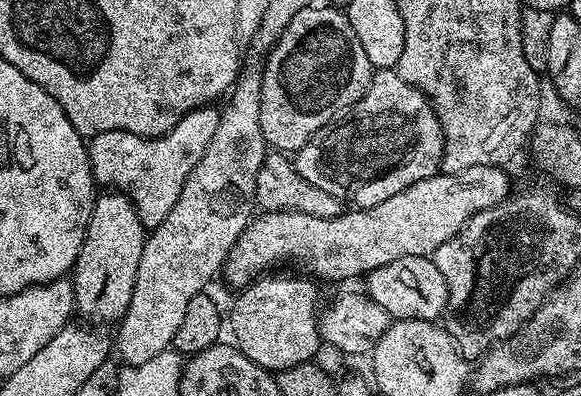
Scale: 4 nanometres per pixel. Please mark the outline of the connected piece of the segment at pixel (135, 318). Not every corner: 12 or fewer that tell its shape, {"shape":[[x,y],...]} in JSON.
{"shape":[[260,60],[176,206],[116,324],[123,365],[173,345],[256,208]]}

